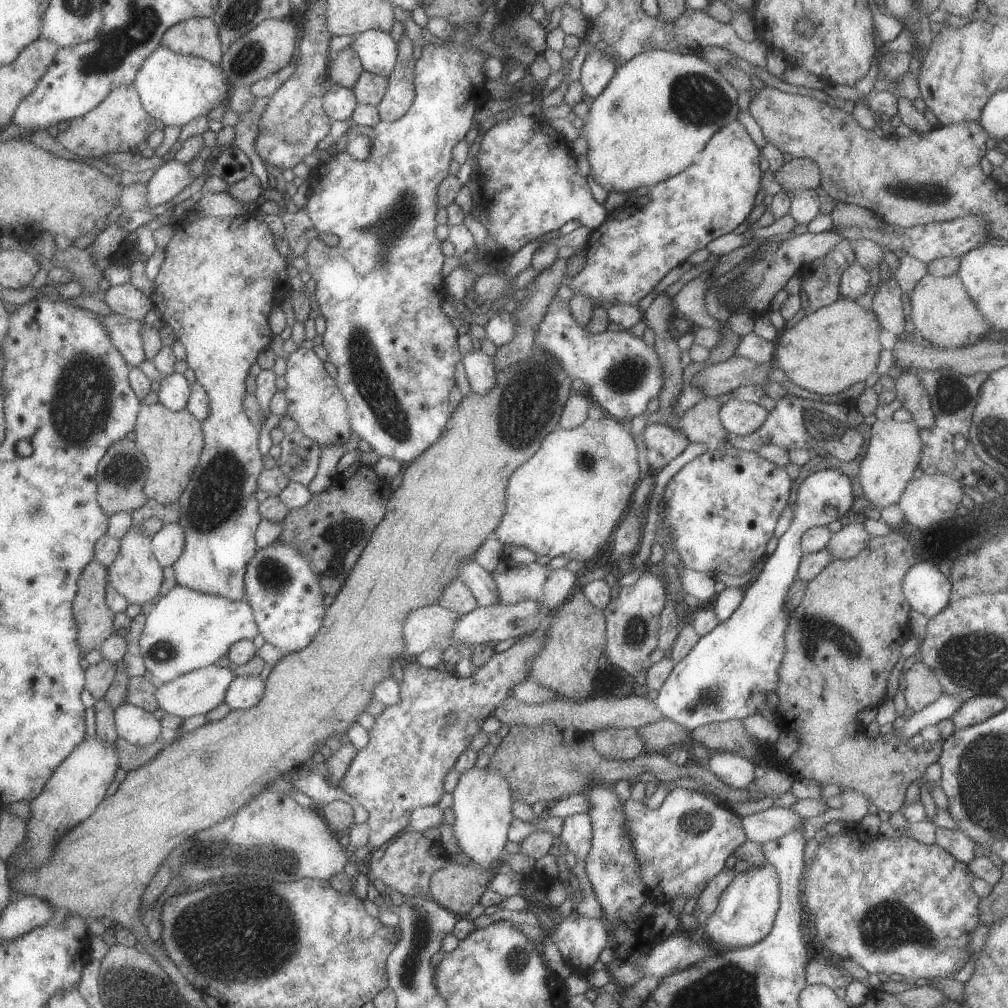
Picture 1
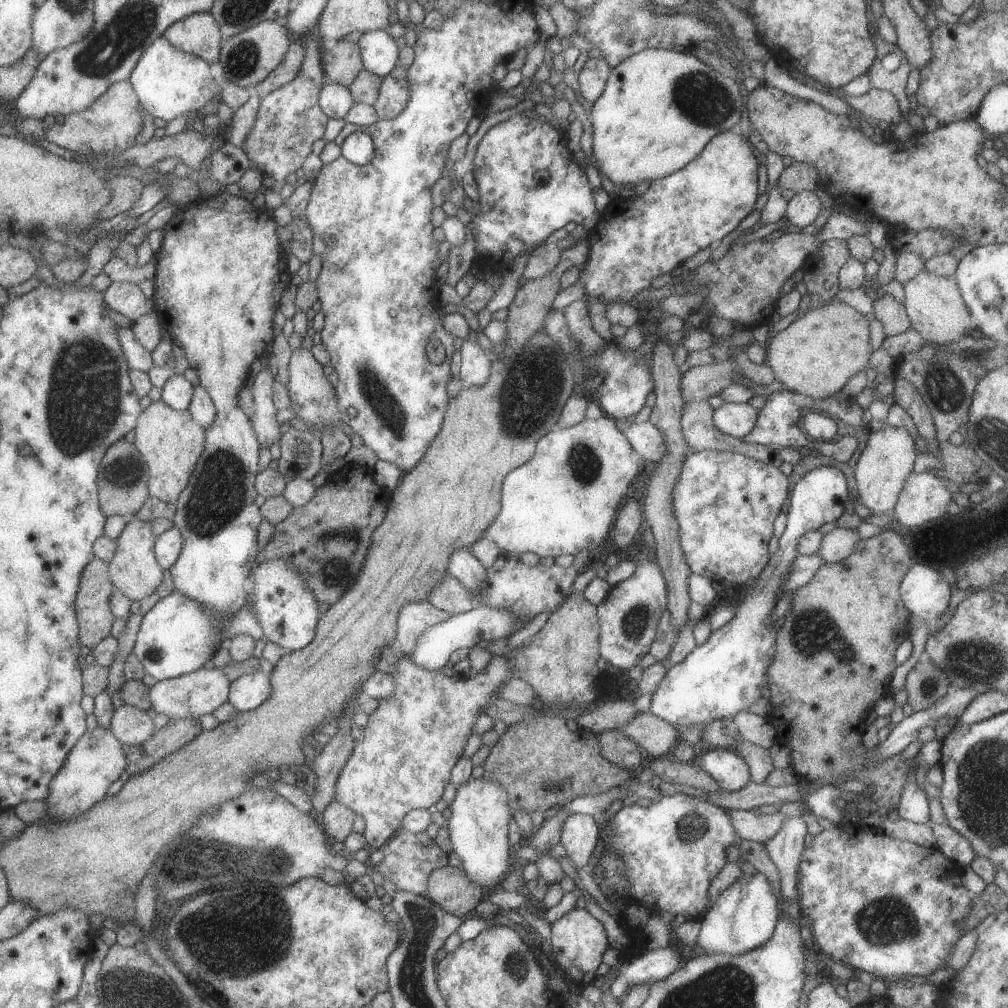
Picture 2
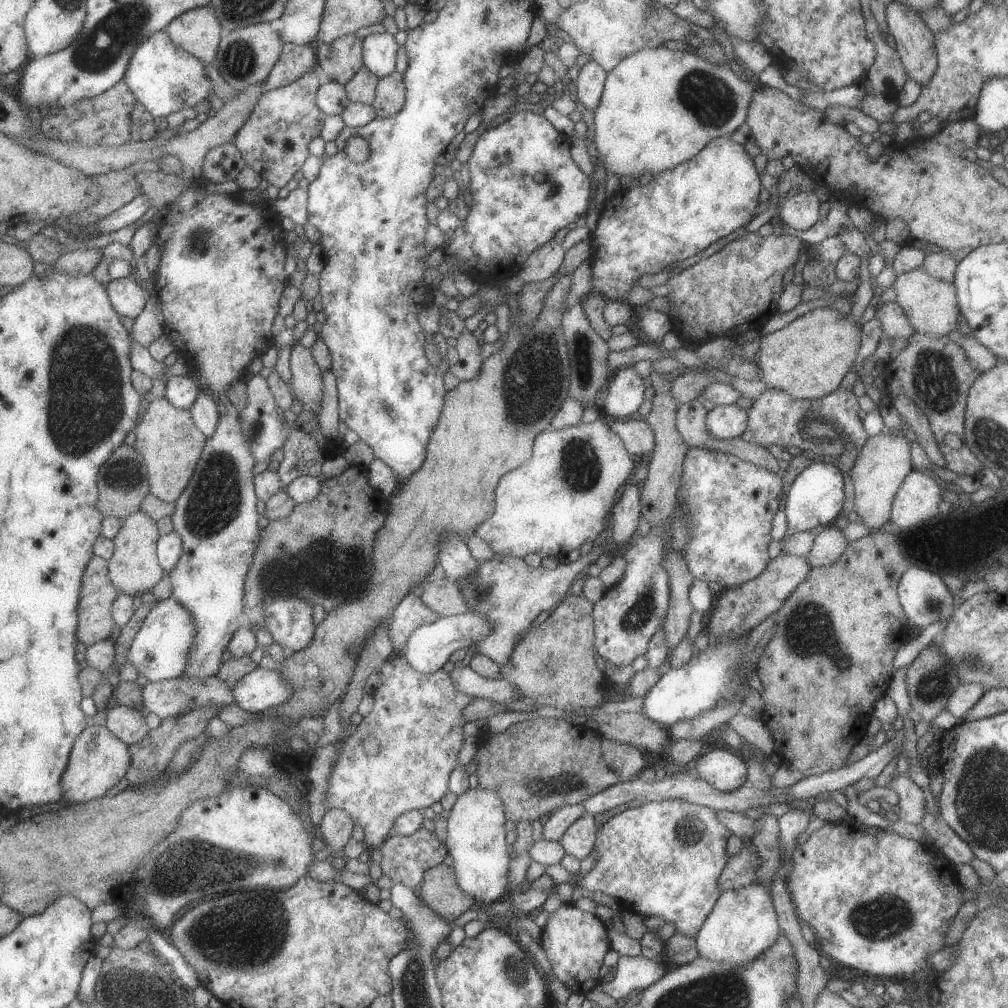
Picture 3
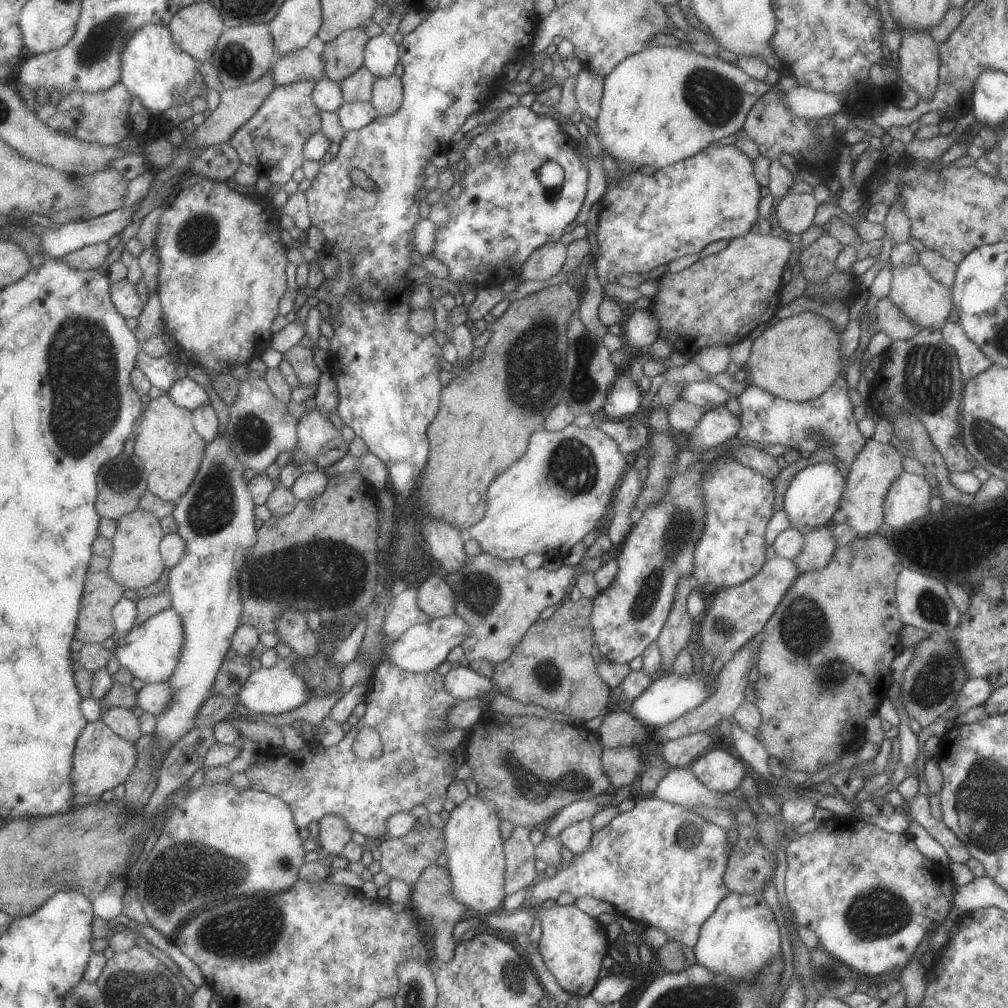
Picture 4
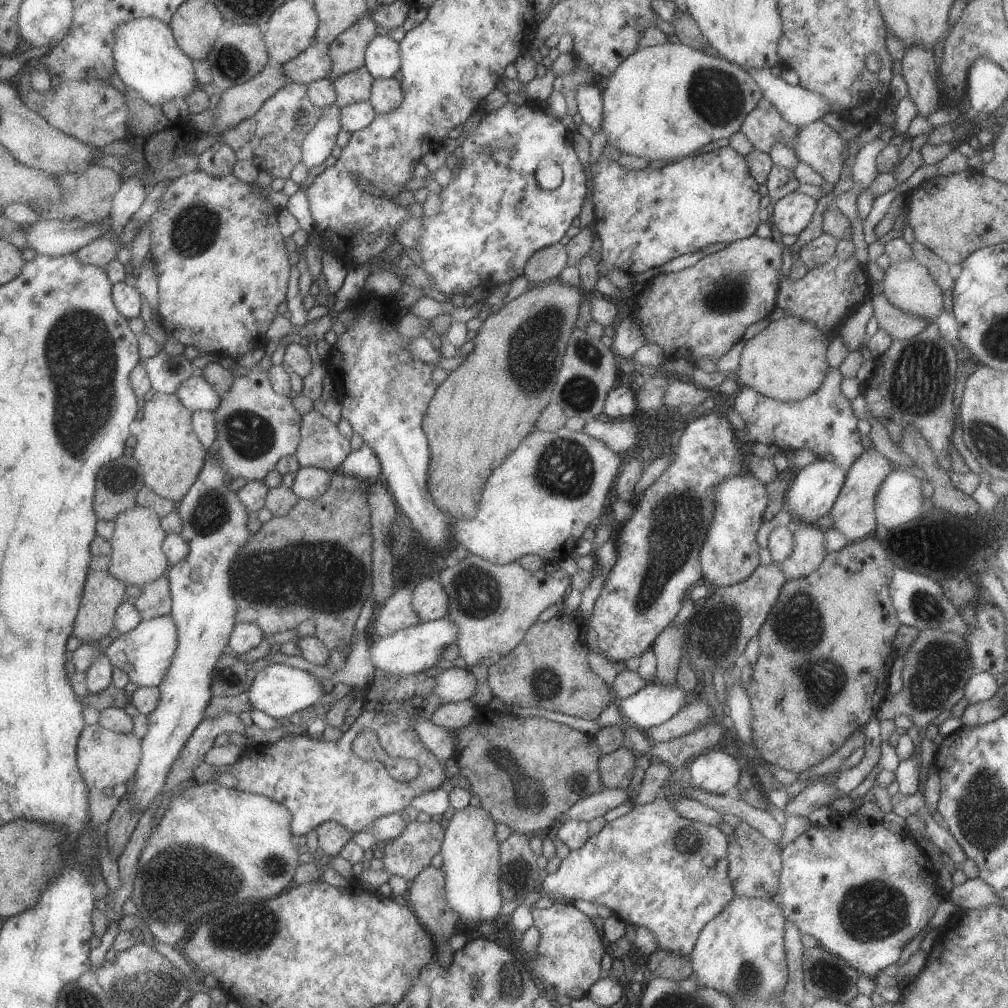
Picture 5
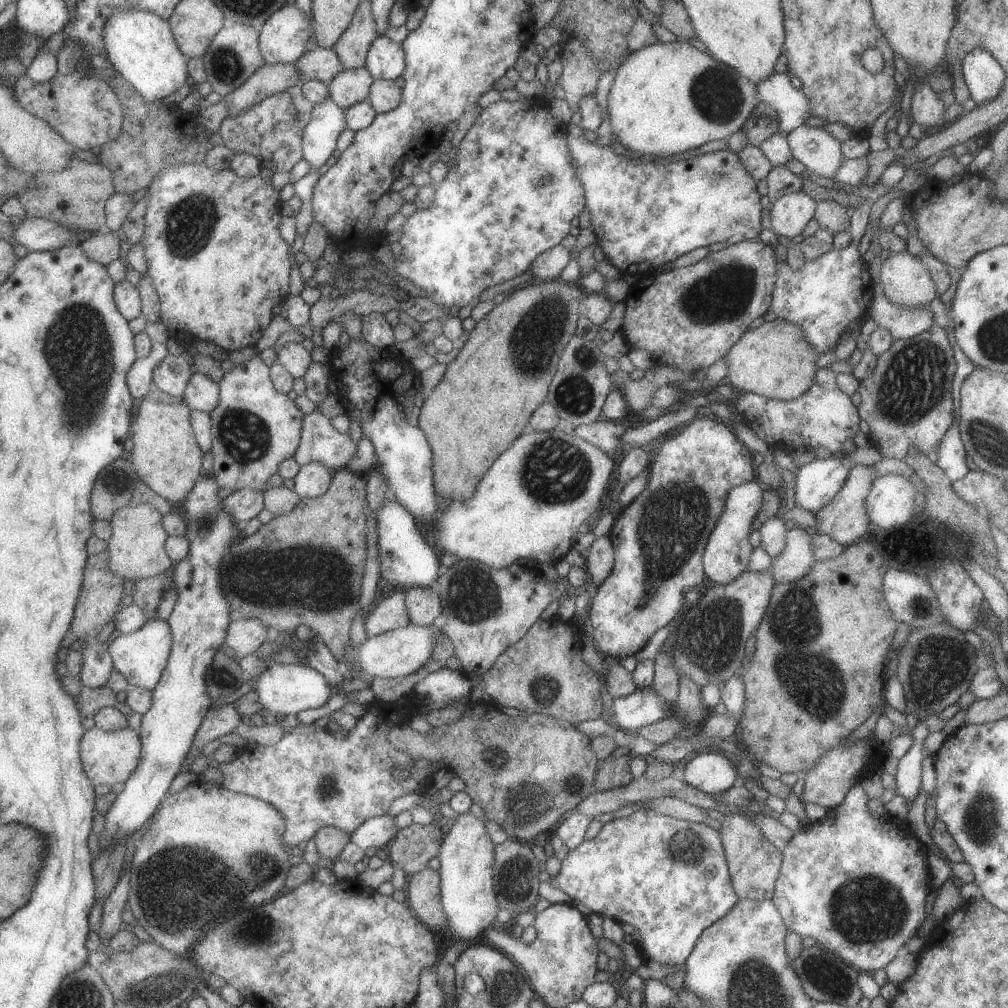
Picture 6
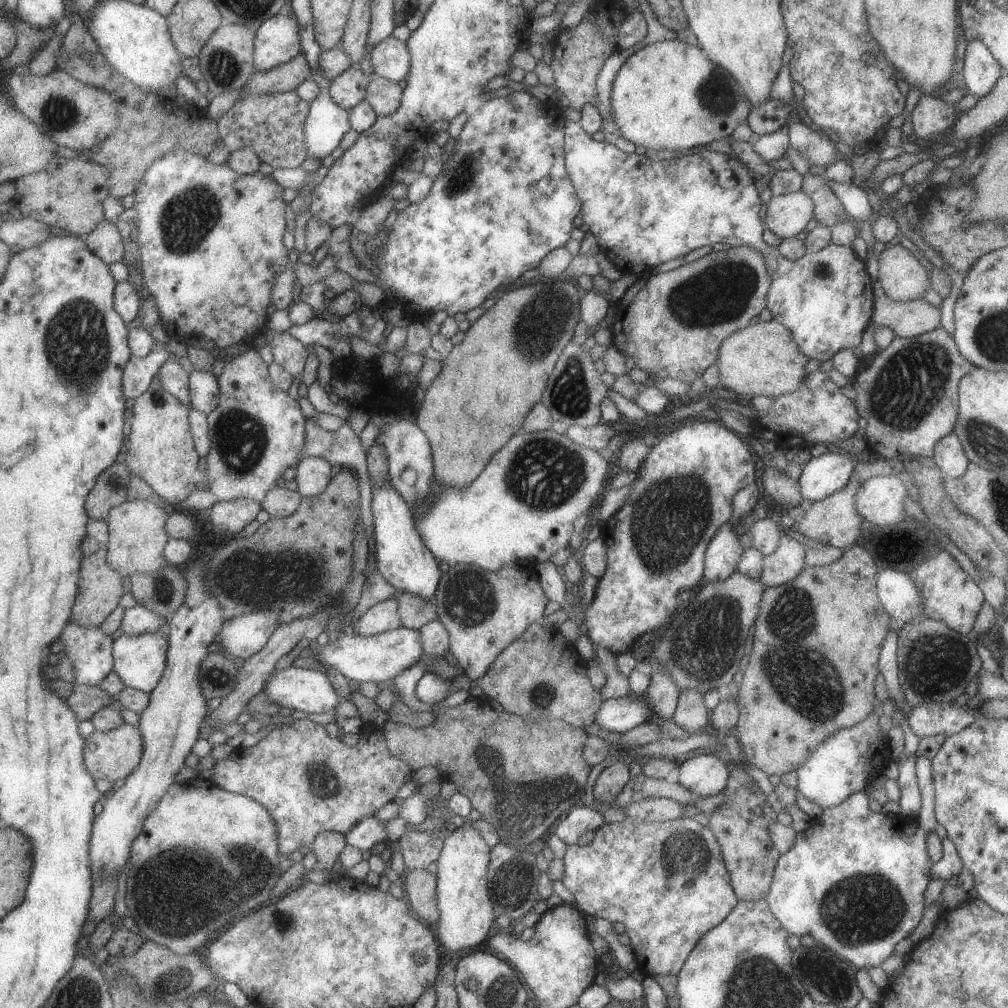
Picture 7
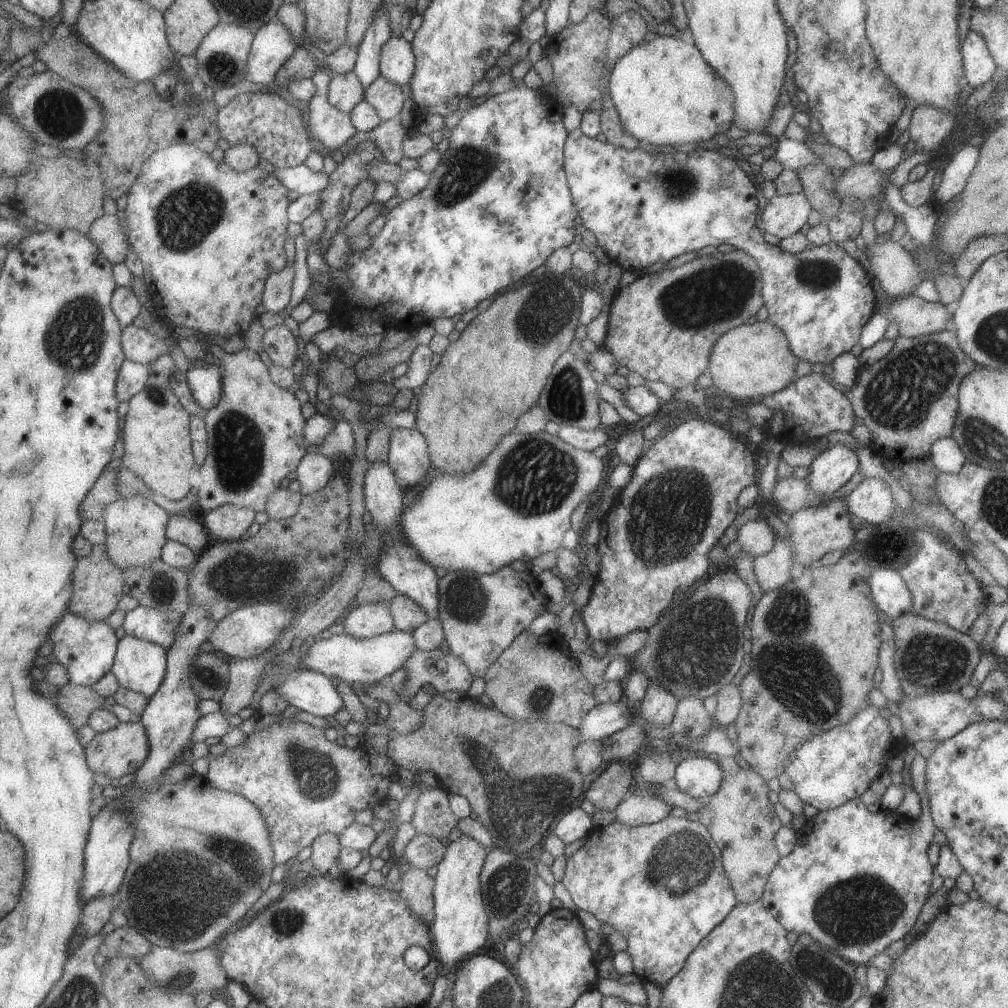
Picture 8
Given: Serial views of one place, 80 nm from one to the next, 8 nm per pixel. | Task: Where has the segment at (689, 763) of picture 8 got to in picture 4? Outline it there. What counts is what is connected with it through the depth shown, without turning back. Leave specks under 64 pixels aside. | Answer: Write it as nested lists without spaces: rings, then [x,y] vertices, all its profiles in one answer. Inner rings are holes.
[[[719,748],[699,755],[692,761],[690,771],[701,784],[721,794],[738,788],[739,782],[746,774],[741,759]]]

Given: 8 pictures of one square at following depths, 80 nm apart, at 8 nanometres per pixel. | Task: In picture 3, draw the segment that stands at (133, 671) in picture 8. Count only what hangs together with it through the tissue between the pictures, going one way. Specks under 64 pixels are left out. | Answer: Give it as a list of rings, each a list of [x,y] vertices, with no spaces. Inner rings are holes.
[[[170,595],[157,601],[148,610],[128,647],[125,661],[131,663],[139,676],[144,676],[147,682],[181,677],[188,663],[195,633],[196,626],[191,613]]]

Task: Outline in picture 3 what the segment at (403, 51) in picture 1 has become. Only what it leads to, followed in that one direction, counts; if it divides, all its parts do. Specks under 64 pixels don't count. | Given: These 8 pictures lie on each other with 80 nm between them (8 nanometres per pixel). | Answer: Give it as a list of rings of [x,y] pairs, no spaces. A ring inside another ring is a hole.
[[[391,72],[386,77],[378,79],[375,96],[371,106],[377,117],[391,117],[400,111],[404,105],[404,82],[402,74]]]

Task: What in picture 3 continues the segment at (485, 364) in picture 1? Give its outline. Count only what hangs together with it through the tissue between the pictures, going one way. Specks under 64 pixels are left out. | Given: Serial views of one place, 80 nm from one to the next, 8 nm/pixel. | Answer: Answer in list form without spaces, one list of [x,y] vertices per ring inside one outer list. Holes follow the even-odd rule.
[[[467,330],[456,338],[454,346],[458,354],[458,361],[448,371],[459,381],[470,381],[479,376],[479,371],[484,361],[481,358],[481,349],[477,340]]]

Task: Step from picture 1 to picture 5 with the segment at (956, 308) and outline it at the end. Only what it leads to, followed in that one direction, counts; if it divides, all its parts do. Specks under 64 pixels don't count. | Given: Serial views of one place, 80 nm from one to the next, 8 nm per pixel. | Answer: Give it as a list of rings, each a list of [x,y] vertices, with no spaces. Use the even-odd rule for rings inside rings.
[[[909,258],[889,263],[883,271],[883,296],[903,312],[918,316],[927,323],[933,323],[943,310],[943,291],[931,278],[929,271],[915,259]]]

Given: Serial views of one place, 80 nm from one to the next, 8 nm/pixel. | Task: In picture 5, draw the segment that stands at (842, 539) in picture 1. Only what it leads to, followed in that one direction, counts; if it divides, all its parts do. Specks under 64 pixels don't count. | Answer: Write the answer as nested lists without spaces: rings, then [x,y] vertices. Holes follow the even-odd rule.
[[[796,523],[798,528],[792,533],[794,536],[792,553],[779,563],[786,578],[807,576],[822,563],[827,554],[824,545],[825,530],[815,524]]]

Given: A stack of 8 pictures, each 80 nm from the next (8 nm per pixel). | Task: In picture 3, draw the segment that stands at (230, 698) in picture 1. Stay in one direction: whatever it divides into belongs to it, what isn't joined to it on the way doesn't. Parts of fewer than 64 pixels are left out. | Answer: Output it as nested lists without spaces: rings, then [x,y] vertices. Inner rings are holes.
[[[257,667],[242,676],[232,686],[235,704],[245,712],[255,714],[285,702],[292,687],[279,676],[277,670],[268,671]]]

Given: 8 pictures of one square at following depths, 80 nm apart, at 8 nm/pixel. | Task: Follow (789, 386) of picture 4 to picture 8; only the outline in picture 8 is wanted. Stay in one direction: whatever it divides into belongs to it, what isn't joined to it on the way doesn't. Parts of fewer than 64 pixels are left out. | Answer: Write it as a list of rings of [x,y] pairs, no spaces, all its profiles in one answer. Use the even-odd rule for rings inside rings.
[[[765,320],[741,325],[720,335],[711,349],[707,370],[715,388],[735,402],[745,403],[783,390],[793,381],[797,361],[783,332]]]

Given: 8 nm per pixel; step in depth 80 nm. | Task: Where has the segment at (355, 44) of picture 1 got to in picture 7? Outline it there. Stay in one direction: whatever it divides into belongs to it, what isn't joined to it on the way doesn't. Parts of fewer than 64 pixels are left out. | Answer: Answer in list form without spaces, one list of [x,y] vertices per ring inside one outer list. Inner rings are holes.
[[[389,35],[373,45],[370,63],[373,75],[397,83],[409,70],[410,56],[405,43]]]

